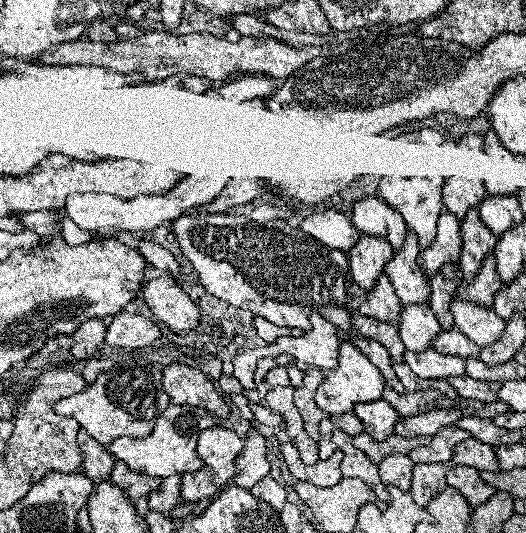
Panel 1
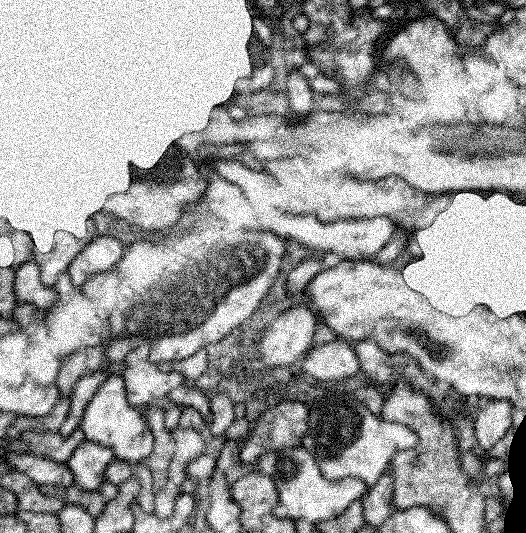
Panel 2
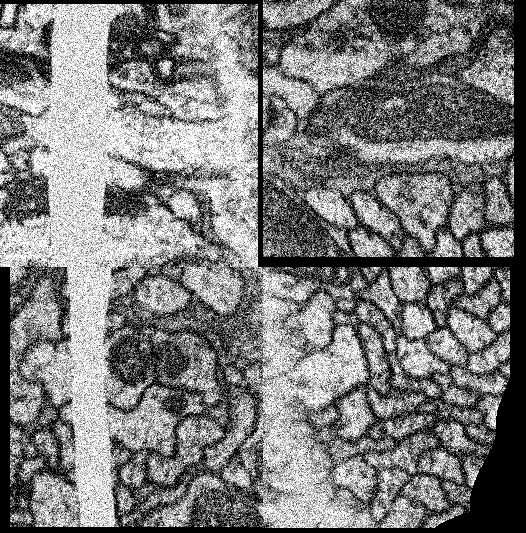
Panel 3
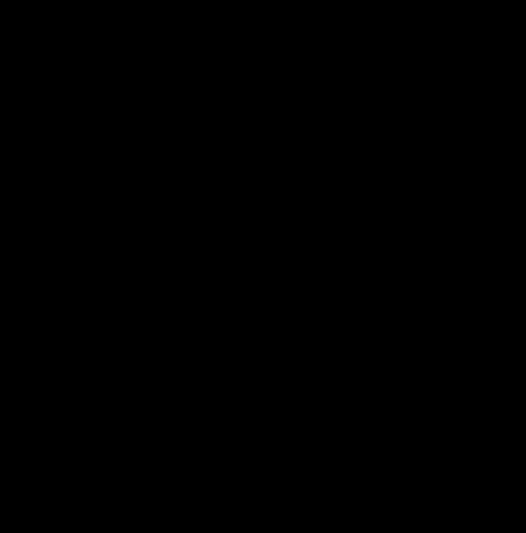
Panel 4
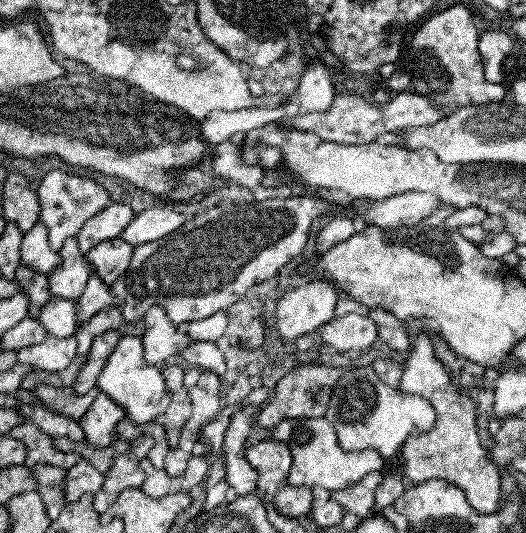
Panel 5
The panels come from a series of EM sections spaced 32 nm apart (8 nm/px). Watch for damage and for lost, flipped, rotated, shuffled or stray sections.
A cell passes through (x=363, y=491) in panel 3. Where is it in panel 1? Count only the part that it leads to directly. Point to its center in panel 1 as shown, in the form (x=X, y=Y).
(x=396, y=471)

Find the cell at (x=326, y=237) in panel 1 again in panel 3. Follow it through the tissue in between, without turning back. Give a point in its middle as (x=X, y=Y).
(x=328, y=204)

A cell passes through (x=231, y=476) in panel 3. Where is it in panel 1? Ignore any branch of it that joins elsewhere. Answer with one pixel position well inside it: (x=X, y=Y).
(x=270, y=491)

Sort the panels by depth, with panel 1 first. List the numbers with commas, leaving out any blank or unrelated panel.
1, 2, 5, 3

